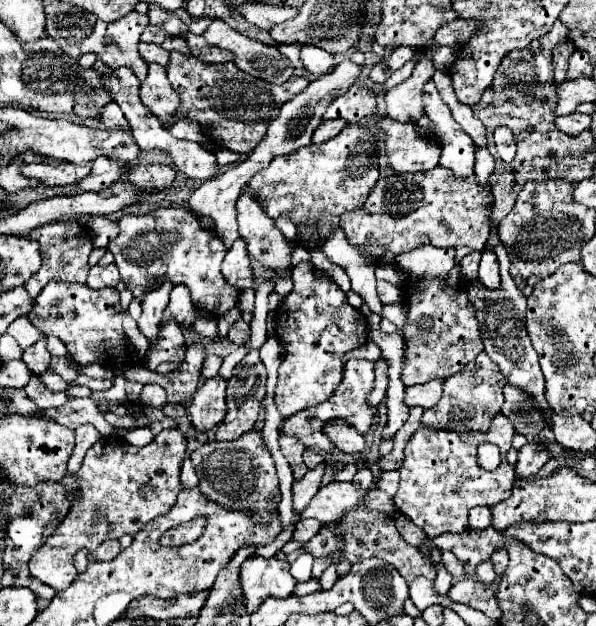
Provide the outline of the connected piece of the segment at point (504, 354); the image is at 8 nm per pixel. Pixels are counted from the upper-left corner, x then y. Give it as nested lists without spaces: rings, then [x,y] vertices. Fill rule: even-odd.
[[[497,229],[491,231],[485,247],[497,255],[497,261],[501,265],[501,287],[499,289],[491,291],[487,287],[483,287],[481,283],[473,283],[469,287],[469,299],[477,307],[477,319],[479,319],[479,329],[481,329],[481,339],[483,339],[483,345],[485,345],[485,353],[499,365],[499,369],[503,371],[503,375],[507,377],[507,381],[511,385],[525,387],[525,391],[535,397],[539,407],[543,407],[545,419],[549,419],[551,409],[547,407],[547,399],[545,399],[545,377],[541,373],[537,353],[531,347],[531,341],[529,341],[527,329],[525,329],[525,305],[527,305],[525,301],[527,299],[519,291],[519,287],[515,285],[515,281],[509,273],[511,261],[509,261],[505,245],[501,243],[501,239],[497,235]]]

